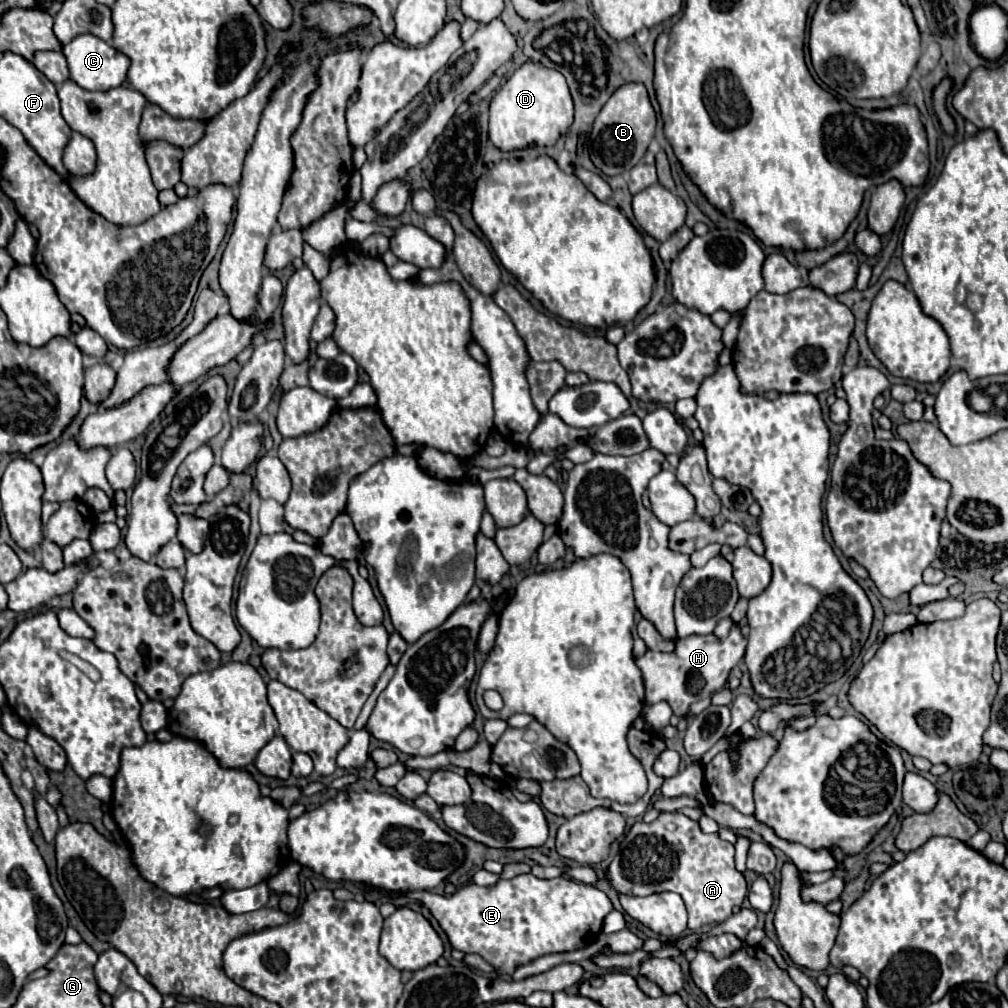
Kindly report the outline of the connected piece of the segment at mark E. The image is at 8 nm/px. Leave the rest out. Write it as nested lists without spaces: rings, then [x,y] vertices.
[[[518,875],[510,881],[500,879],[490,887],[466,885],[448,897],[430,891],[410,891],[408,897],[424,901],[454,949],[478,953],[506,975],[536,957],[588,947],[602,931],[604,917],[612,911],[606,893],[566,877],[536,879],[534,875]]]

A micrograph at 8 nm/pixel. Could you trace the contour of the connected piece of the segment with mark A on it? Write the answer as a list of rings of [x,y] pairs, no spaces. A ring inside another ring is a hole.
[[[680,811],[660,813],[660,817],[652,823],[644,823],[644,821],[634,823],[622,841],[620,853],[612,859],[606,871],[606,879],[616,893],[630,895],[630,897],[646,897],[646,895],[664,893],[664,891],[678,893],[684,899],[686,909],[688,909],[690,931],[698,931],[708,925],[726,921],[732,915],[732,909],[742,905],[748,893],[746,879],[734,865],[734,845],[728,841],[722,841],[716,833],[712,835],[702,833],[698,823],[688,819]]]

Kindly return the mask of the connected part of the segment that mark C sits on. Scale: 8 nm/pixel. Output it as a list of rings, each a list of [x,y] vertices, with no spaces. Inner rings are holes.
[[[84,33],[84,35],[74,37],[70,43],[66,43],[62,47],[62,53],[68,61],[70,79],[88,91],[106,91],[106,89],[118,87],[126,81],[126,73],[130,69],[130,59],[126,55],[122,55],[120,51],[116,51],[106,41],[98,39],[96,35]]]

